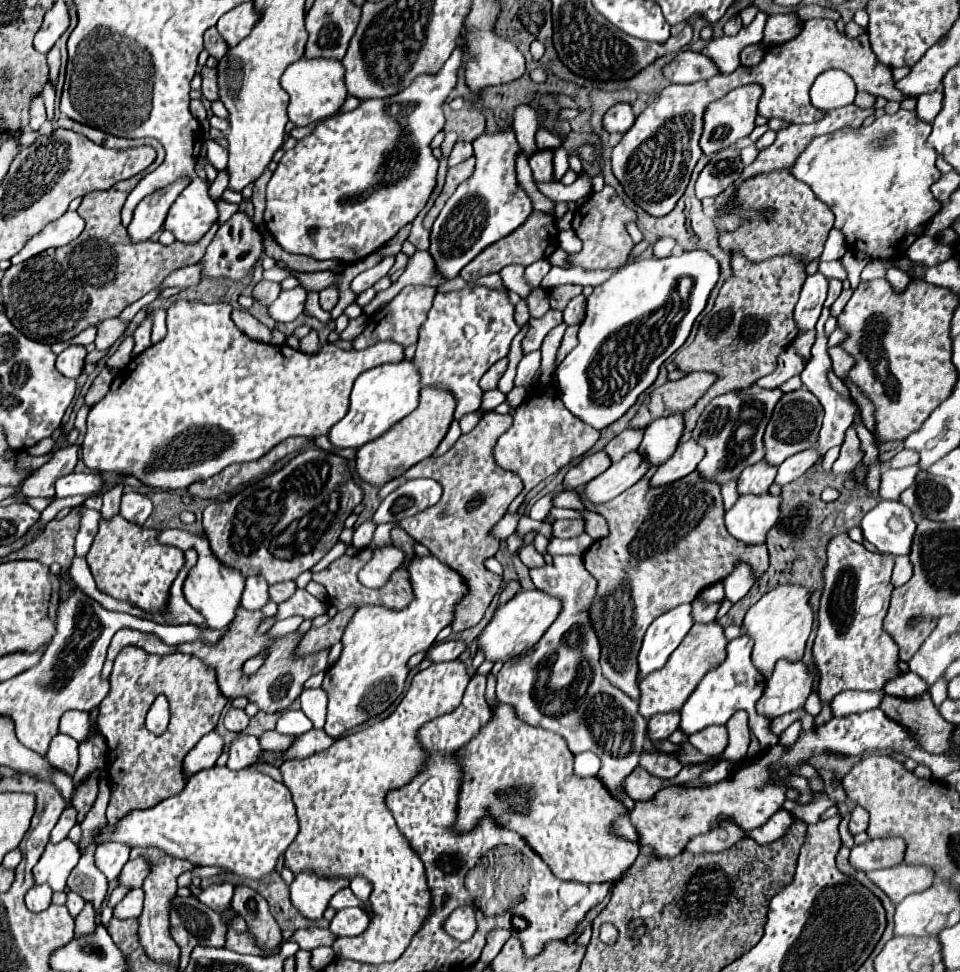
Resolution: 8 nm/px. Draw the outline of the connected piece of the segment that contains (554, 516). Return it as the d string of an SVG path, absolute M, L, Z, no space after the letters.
M553 507L549 513L551 523L559 519L581 519L582 514L579 511L565 508Z

